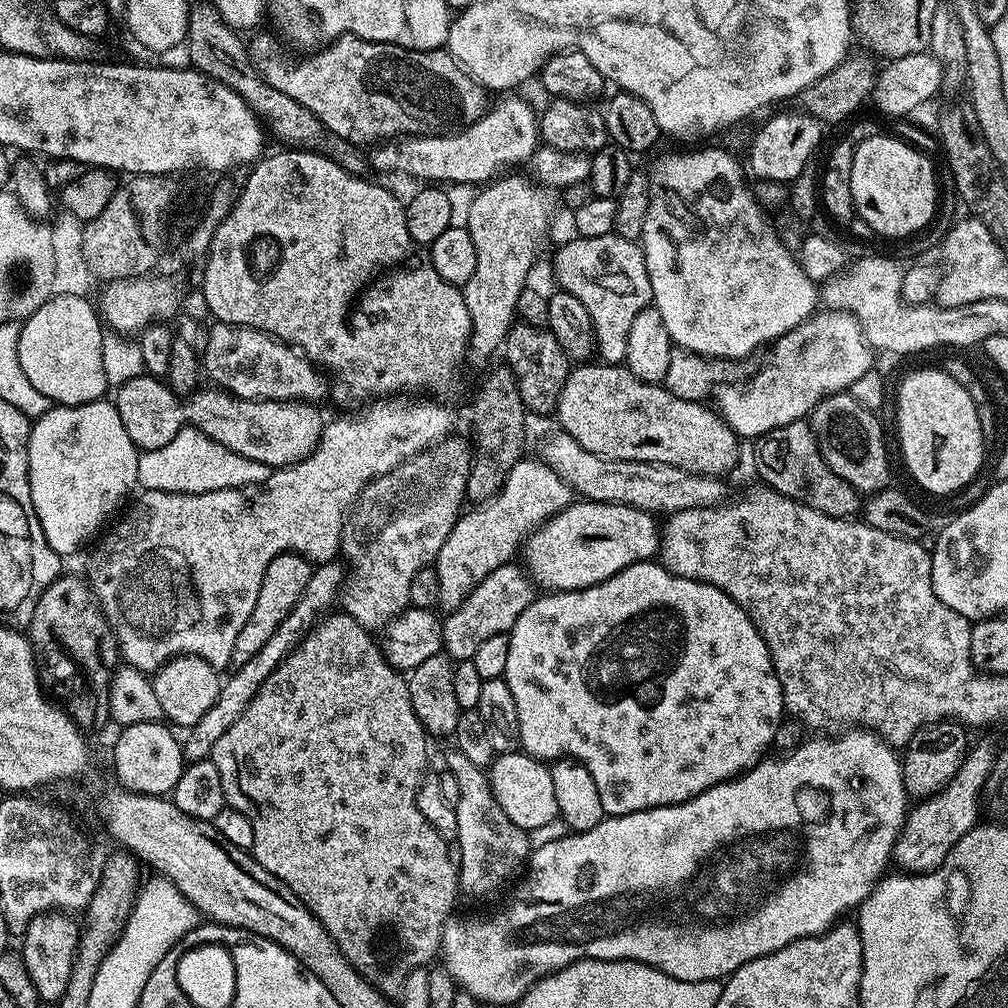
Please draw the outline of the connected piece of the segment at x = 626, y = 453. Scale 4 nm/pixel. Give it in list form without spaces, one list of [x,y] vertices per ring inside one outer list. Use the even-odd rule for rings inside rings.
[[[584,362],[579,366],[573,367],[568,374],[566,386],[562,388],[560,401],[556,407],[555,419],[560,419],[559,427],[563,431],[570,434],[570,438],[574,438],[574,442],[578,442],[586,450],[590,450],[590,454],[598,454],[603,460],[637,460],[638,462],[646,462],[647,464],[669,464],[670,466],[678,466],[687,472],[693,472],[699,476],[715,476],[717,478],[727,477],[727,472],[735,466],[740,460],[740,444],[741,441],[736,435],[736,431],[725,422],[724,417],[719,411],[707,408],[707,403],[699,400],[683,400],[678,398],[673,392],[660,384],[647,384],[642,382],[634,374],[630,374],[630,370],[626,366],[620,364],[606,364],[603,362]]]

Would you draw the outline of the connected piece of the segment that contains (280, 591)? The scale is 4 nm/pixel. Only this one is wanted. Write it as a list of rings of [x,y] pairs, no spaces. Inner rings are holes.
[[[284,552],[270,562],[263,574],[262,588],[259,590],[254,611],[247,619],[246,625],[242,626],[242,631],[234,644],[234,653],[231,654],[233,669],[241,668],[254,654],[258,654],[258,651],[266,646],[274,631],[289,616],[290,610],[297,605],[298,598],[302,596],[313,571],[311,563],[299,553]]]

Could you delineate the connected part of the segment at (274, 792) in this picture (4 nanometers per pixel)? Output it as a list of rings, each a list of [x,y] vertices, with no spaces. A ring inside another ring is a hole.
[[[328,614],[313,627],[312,631],[293,647],[287,658],[279,664],[262,682],[262,690],[246,706],[242,718],[214,742],[214,750],[210,759],[218,766],[218,774],[222,777],[222,790],[227,807],[238,810],[250,818],[250,826],[254,826],[254,842],[251,854],[274,878],[278,878],[296,897],[316,915],[326,926],[326,930],[361,974],[366,977],[372,987],[389,998],[399,997],[406,978],[415,968],[422,968],[433,963],[441,951],[440,939],[444,936],[444,926],[453,915],[452,907],[458,897],[458,864],[448,853],[449,841],[422,818],[422,810],[418,810],[416,795],[420,789],[420,781],[426,775],[424,767],[428,764],[429,737],[424,727],[418,722],[418,714],[414,714],[414,706],[410,706],[410,690],[407,679],[389,664],[383,651],[374,639],[373,633],[364,628],[356,619],[347,614],[332,616]]]

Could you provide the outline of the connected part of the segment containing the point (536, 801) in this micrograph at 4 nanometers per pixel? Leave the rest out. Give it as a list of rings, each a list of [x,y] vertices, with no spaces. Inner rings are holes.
[[[523,750],[501,752],[493,759],[490,765],[490,785],[498,806],[502,806],[502,810],[506,810],[510,822],[514,822],[519,828],[531,830],[538,826],[546,826],[546,822],[554,822],[560,815],[558,801],[554,798],[554,778],[551,767],[547,763],[537,760],[535,756],[529,756]]]

